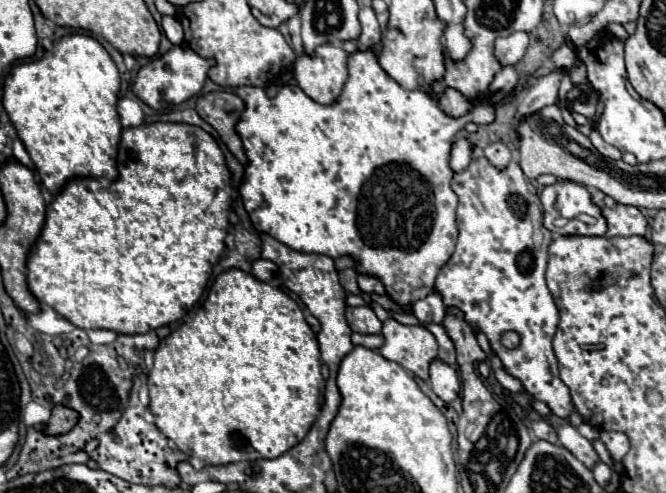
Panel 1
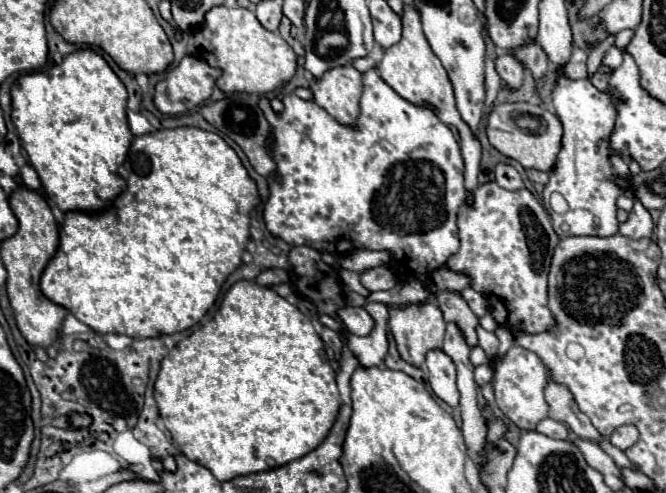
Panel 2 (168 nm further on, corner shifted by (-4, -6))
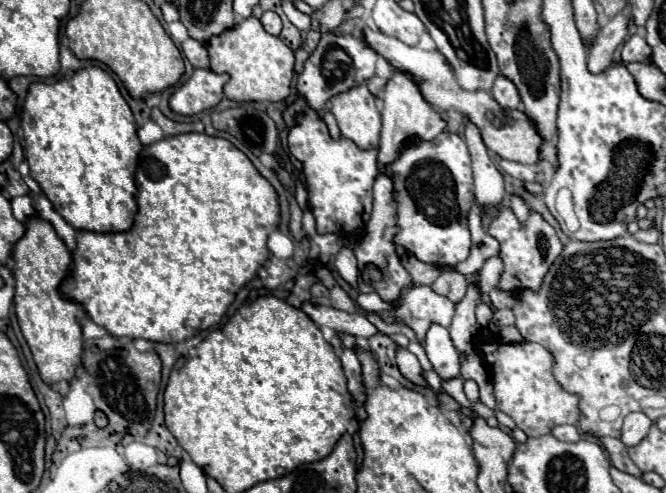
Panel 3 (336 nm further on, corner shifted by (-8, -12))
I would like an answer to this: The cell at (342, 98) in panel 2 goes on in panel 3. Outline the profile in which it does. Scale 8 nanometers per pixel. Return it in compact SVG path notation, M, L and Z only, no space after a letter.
M365 84L333 96L331 114L337 118L341 134L353 140L359 148L371 150L379 146L381 114L375 106L375 96Z

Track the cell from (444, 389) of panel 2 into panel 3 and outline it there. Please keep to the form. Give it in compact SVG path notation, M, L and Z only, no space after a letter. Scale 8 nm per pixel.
M431 324L431 328L425 334L423 346L427 350L427 358L431 360L435 372L441 378L449 380L459 376L459 352L453 346L453 340L445 326Z

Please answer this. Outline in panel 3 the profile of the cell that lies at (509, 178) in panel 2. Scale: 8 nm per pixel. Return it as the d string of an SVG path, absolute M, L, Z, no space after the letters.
M513 196L513 198L511 198L511 210L515 212L517 220L519 220L521 224L525 224L525 220L527 220L527 216L529 216L529 208L527 208L527 204L525 204L519 196Z

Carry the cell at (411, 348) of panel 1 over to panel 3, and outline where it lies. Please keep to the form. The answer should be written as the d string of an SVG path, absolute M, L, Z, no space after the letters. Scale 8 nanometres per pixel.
M413 284L401 298L395 318L415 330L419 340L423 340L431 324L449 326L455 312L455 304L445 296L433 292L431 286Z

